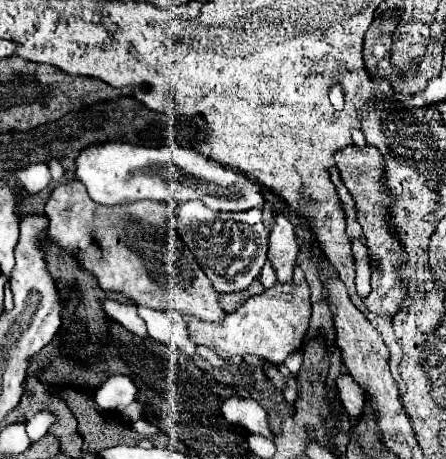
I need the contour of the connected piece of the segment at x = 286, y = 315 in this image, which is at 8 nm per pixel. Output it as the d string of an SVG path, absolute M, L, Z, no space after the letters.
M295 267L291 283L275 283L271 289L255 295L245 305L241 305L235 313L225 315L219 323L203 321L193 315L183 315L185 325L189 329L189 337L195 345L203 345L217 353L229 355L257 355L269 363L283 363L287 355L299 351L303 345L303 337L307 333L307 323L311 317L309 303L309 285L303 277L303 271Z

